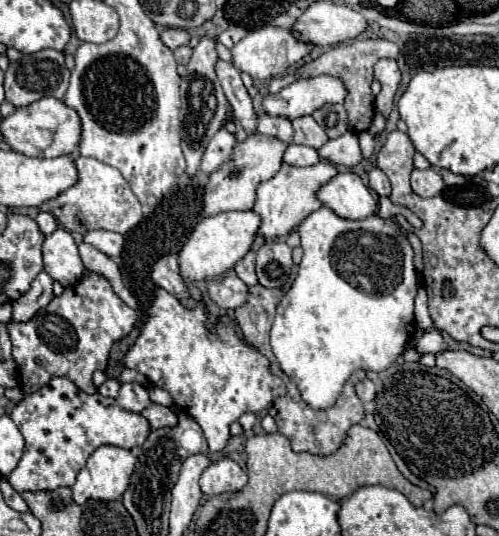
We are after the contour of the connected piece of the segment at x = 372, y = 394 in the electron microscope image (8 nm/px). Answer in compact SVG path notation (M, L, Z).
M366 378L356 384L356 393L365 403L370 402L376 397L375 385L371 380Z

